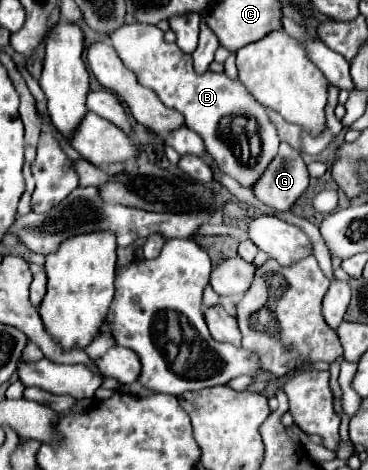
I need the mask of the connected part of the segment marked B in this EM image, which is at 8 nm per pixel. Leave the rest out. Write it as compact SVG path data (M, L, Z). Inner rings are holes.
M135 23L135 25L123 25L115 35L109 35L111 45L117 49L123 63L137 75L137 81L157 93L157 97L163 101L163 105L177 109L185 117L185 125L201 135L205 141L205 149L211 153L219 169L231 177L235 177L241 185L251 187L255 179L267 169L267 163L277 155L279 137L275 125L267 117L267 107L263 107L241 81L229 79L225 73L213 73L205 71L203 75L195 73L191 55L183 53L175 43L167 43L163 39L163 31L155 25ZM227 115L245 115L257 119L259 125L259 137L261 137L261 155L253 165L241 163L228 142L221 140L219 134L219 121Z

